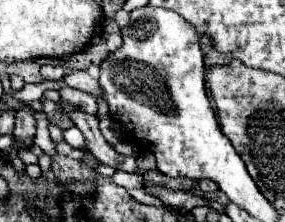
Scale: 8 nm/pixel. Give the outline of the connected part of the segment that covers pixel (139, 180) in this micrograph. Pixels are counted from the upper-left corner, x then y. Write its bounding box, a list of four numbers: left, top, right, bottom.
[112,170,144,189]

